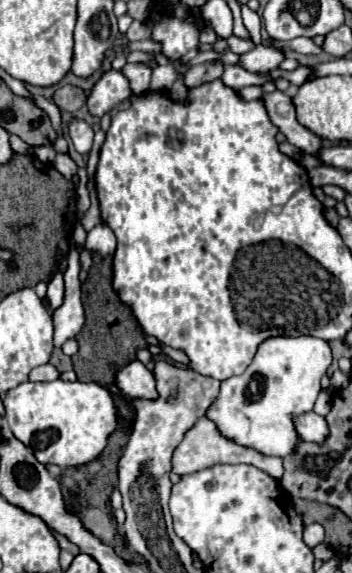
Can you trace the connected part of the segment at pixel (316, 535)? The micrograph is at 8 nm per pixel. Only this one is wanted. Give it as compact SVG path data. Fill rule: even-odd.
M318 523L304 527L304 543L308 547L314 547L314 545L318 545L322 541L324 541L324 527L320 527Z

